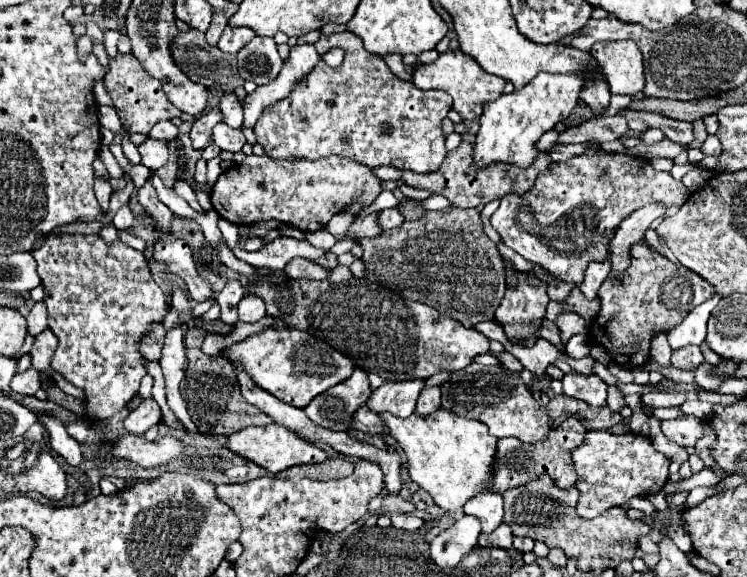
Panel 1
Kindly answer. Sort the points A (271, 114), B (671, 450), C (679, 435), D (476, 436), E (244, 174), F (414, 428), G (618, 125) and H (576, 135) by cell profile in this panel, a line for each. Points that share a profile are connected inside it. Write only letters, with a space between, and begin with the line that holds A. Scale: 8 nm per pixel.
A
B
C
D F
E
G H

